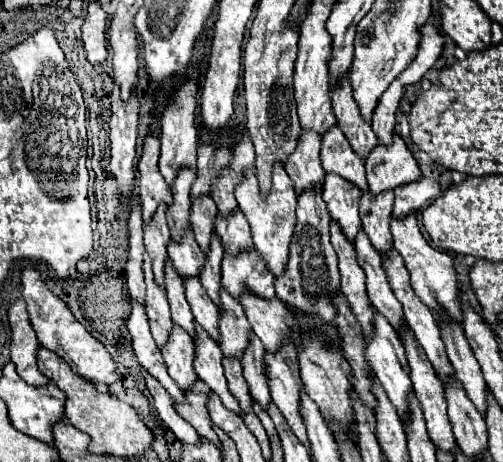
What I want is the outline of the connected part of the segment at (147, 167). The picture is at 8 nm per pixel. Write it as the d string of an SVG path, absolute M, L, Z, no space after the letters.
M150 133L150 137L144 139L144 151L138 161L138 173L140 173L138 195L140 195L140 207L146 223L152 219L152 213L156 211L160 201L164 203L172 201L168 183L158 171L158 155L160 155L158 133Z

